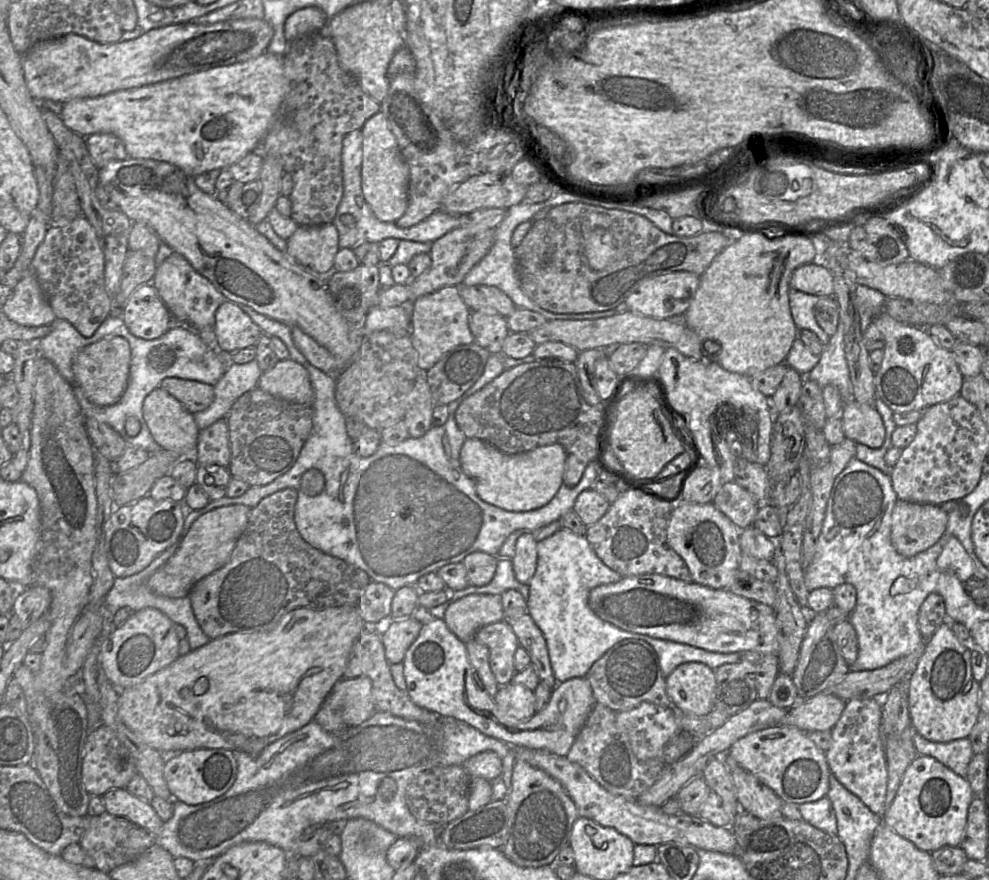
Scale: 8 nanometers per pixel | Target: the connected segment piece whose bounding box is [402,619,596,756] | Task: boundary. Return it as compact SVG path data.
M432 619L423 624L402 663L407 693L416 705L440 717L465 722L513 748L546 750L558 756L566 756L596 703L586 677L572 678L557 683L547 707L536 712L532 718L519 721L502 713L476 678L469 662L466 643L449 630L443 619Z

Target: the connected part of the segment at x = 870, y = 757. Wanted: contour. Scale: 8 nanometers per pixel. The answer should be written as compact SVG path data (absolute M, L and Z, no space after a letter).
M881 698L851 699L831 730L831 746L825 752L830 772L852 794L857 796L871 812L884 817L887 769L880 741L882 721Z

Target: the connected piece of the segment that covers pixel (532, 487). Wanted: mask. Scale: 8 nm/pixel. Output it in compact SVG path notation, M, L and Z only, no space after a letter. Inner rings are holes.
M466 438L460 451L461 467L474 481L478 496L488 504L511 512L526 512L547 505L564 483L565 463L566 452L559 444L540 446L520 454L506 454L482 440Z

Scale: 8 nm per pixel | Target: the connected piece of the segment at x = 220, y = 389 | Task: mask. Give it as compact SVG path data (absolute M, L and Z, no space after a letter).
M256 359L245 364L231 362L224 375L214 385L214 400L211 405L193 414L198 429L203 430L226 418L233 404L243 394L257 387L262 373Z

